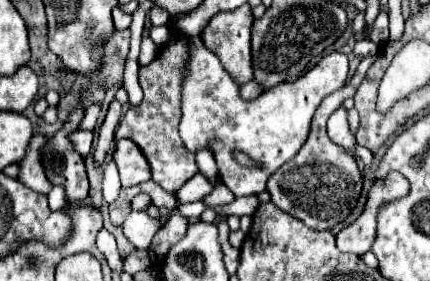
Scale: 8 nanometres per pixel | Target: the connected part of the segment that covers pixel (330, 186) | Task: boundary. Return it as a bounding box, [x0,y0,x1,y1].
[266,57,376,229]

